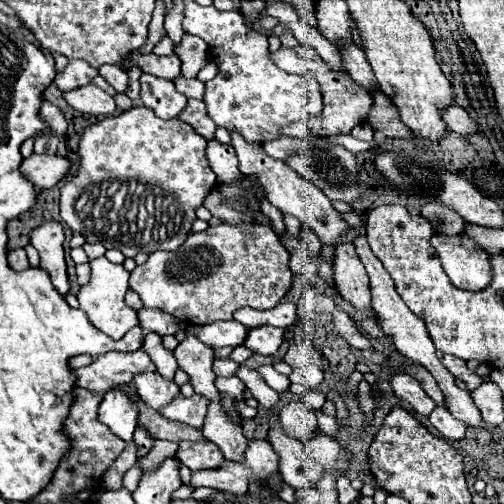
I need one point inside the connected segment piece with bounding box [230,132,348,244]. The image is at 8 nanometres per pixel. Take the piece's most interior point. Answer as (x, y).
(291, 194)

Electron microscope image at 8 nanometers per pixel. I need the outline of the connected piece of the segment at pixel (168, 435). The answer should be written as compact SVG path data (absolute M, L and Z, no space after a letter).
M118 386L118 388L128 388L126 392L132 394L136 398L136 404L140 408L140 424L146 426L152 434L152 438L160 438L160 440L170 440L170 442L182 442L182 440L206 440L202 430L190 427L179 422L172 422L162 418L156 410L148 408L146 404L140 402L140 398L136 396L132 386Z

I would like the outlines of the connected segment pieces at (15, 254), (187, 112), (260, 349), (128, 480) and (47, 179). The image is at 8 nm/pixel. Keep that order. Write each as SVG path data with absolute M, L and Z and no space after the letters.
M22 248L10 250L10 252L8 252L8 266L10 266L12 270L26 270L26 268L30 268L28 258L26 258L26 252L24 252Z
M188 100L186 108L180 112L178 118L184 120L186 124L190 124L206 140L212 140L214 138L216 124L212 124L212 118L208 116L206 104L202 100Z
M258 326L248 332L248 338L244 342L246 348L252 348L256 354L270 356L274 354L284 340L284 330L276 326Z
M134 464L134 466L126 472L126 476L124 476L124 486L126 486L130 492L134 492L134 490L136 490L136 486L138 486L140 476L142 476L142 470L140 470L140 466L138 466L138 464Z
M32 154L24 158L20 172L26 180L30 180L36 188L52 188L56 186L70 170L70 160L58 154Z

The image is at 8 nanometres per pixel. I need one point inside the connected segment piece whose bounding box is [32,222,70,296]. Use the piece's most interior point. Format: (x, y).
(48, 239)

